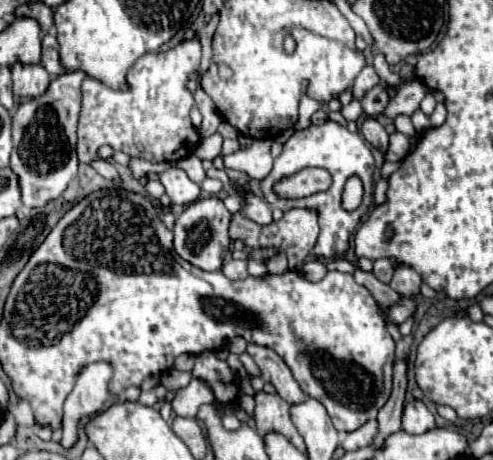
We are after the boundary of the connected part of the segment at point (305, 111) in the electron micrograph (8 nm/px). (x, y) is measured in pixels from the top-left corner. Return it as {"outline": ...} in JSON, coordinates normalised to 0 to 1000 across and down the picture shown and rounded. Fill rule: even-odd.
{"outline":[[[617,200],[606,226],[604,263],[596,272],[598,285],[615,283],[629,274],[633,250],[649,235],[657,235],[657,226],[637,215],[627,215],[627,209]]]}

